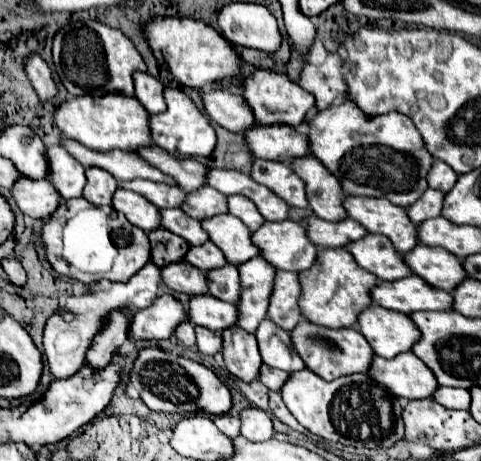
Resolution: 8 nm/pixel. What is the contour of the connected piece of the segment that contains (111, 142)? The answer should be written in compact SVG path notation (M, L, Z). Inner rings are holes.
M105 93L101 97L81 95L71 97L55 109L55 125L61 129L65 137L73 137L81 141L89 149L109 151L109 149L125 149L135 151L137 147L151 145L149 141L149 113L145 107L129 95L121 93Z

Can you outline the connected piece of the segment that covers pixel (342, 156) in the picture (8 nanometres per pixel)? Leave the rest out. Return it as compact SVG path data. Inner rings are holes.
M345 101L317 111L307 125L311 155L317 157L335 177L339 177L345 195L387 197L393 205L409 207L421 197L427 183L431 189L447 193L457 181L457 173L453 173L449 165L433 161L413 121L403 113L391 111L369 119L369 115L363 115L351 101Z

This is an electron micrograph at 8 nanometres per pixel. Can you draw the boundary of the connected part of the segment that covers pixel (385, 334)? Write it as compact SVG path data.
M369 305L357 317L359 333L369 341L373 353L385 359L393 359L399 353L411 351L419 333L413 321L405 313L391 311L379 305Z

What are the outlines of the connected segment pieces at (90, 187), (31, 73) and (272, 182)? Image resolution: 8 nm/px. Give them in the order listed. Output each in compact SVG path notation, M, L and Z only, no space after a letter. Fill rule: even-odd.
M89 167L85 169L87 185L83 187L83 197L93 205L111 205L113 193L117 189L117 181L111 177L111 173L105 173L103 169Z
M29 55L27 61L25 61L25 71L27 71L27 77L33 85L33 89L37 89L37 95L41 101L45 99L53 99L55 93L57 93L57 85L53 81L53 75L51 75L51 69L49 65L41 59L41 55Z
M255 159L251 177L271 189L277 197L281 197L291 207L307 207L305 197L305 185L301 185L301 179L289 169L287 163L269 161L269 159Z

